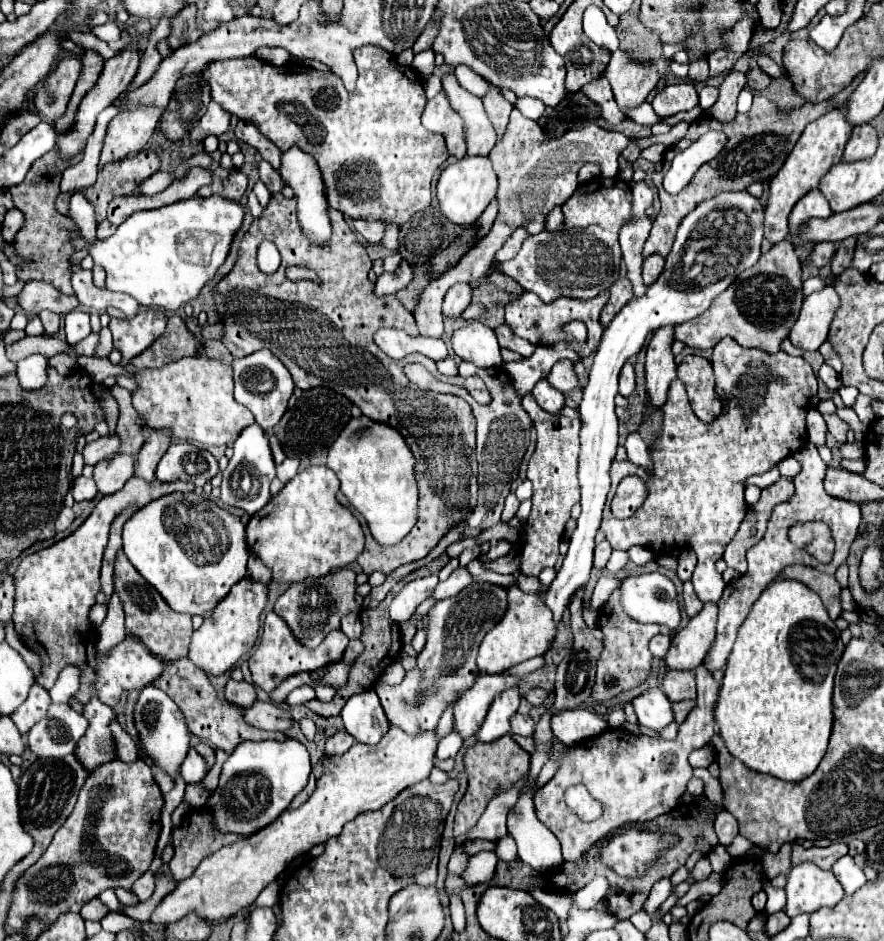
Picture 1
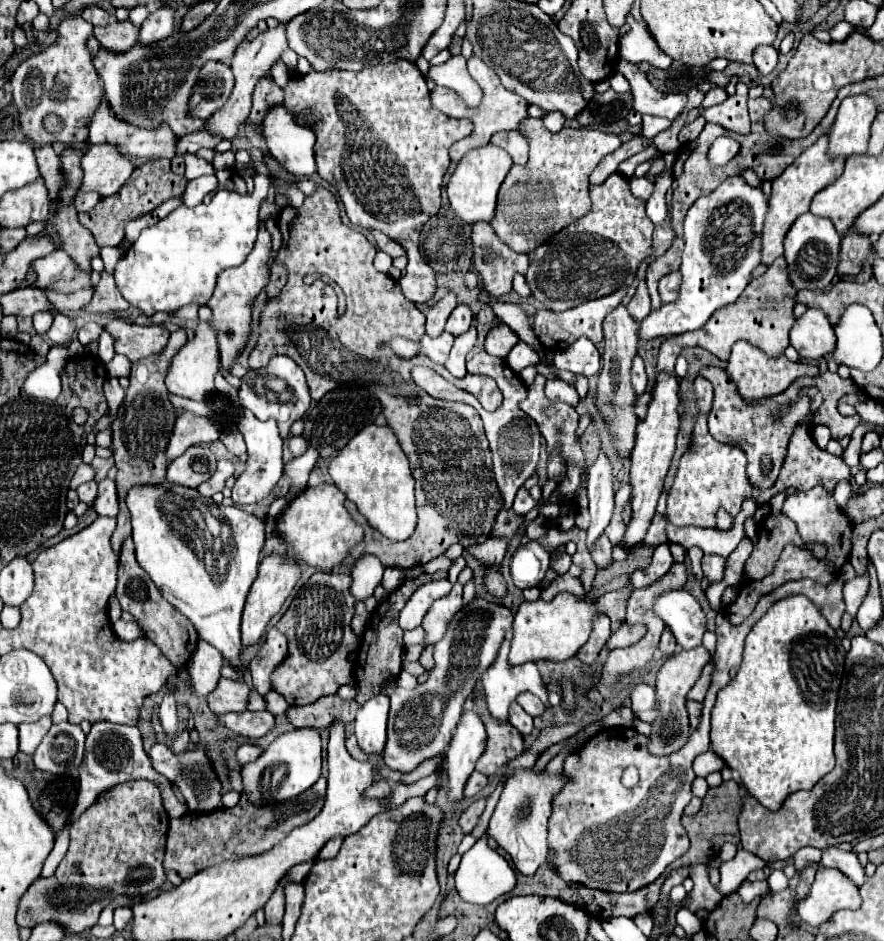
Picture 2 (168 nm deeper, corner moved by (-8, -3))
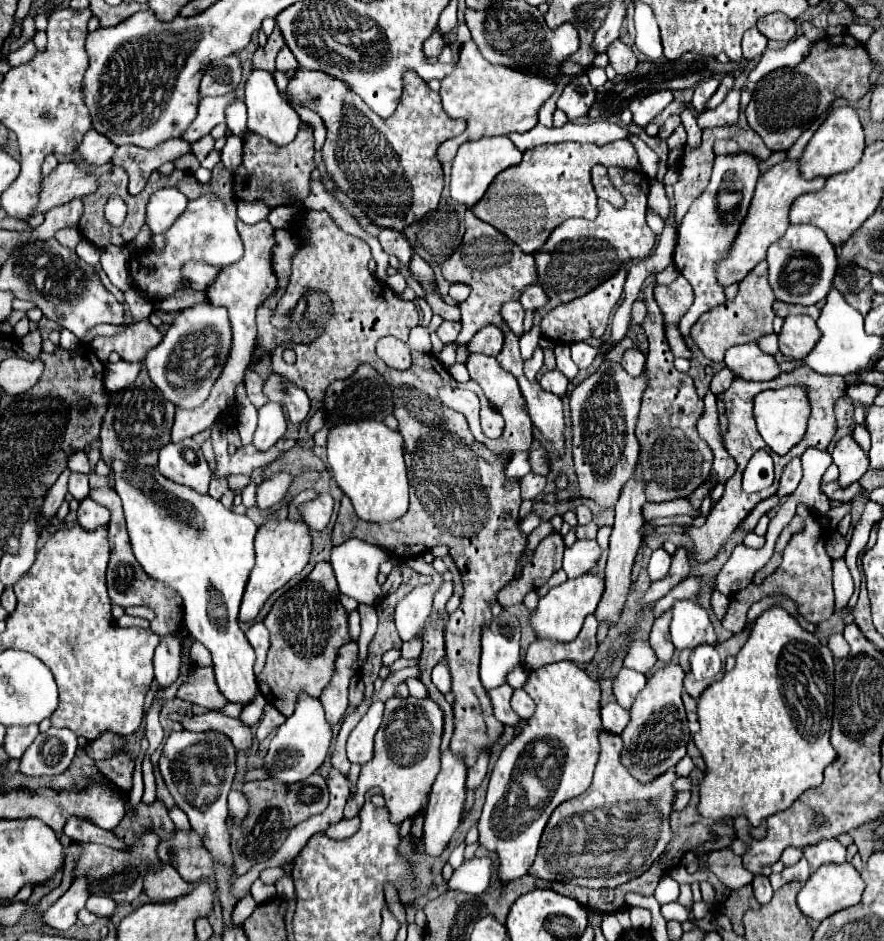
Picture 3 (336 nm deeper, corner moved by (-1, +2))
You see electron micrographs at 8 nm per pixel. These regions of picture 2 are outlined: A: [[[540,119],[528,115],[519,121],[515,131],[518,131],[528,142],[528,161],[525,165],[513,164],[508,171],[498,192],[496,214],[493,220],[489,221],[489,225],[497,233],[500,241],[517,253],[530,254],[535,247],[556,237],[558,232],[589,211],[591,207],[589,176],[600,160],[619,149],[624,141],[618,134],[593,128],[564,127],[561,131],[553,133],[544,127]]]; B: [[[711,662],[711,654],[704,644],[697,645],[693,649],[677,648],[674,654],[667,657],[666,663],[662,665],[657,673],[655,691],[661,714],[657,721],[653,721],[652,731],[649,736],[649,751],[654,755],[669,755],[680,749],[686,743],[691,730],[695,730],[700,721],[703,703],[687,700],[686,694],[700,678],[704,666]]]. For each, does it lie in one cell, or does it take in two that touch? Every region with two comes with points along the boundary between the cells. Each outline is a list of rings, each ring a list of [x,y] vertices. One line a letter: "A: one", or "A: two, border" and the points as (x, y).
A: one
B: two, border (687, 700), (685, 706), (691, 729)

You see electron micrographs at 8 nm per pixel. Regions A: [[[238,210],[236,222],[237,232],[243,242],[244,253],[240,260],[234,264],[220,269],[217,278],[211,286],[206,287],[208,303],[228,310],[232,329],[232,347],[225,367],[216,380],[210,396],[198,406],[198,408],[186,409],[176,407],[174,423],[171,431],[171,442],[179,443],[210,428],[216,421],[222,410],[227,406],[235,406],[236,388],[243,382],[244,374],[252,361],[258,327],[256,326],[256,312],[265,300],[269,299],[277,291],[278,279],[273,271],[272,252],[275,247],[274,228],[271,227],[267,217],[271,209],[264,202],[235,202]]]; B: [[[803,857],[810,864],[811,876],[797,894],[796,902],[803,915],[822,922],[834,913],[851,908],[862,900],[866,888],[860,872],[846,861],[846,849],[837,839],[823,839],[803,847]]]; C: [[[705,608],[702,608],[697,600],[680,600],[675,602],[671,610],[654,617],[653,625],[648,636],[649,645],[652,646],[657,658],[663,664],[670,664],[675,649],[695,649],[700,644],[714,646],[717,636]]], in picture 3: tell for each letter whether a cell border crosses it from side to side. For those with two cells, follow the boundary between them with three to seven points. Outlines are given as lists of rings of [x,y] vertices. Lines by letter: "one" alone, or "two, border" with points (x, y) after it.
A: two, border (238, 219), (249, 224), (255, 223), (260, 219), (266, 219)
B: two, border (845, 862), (827, 862), (812, 871)
C: two, border (671, 610), (669, 636), (675, 648)

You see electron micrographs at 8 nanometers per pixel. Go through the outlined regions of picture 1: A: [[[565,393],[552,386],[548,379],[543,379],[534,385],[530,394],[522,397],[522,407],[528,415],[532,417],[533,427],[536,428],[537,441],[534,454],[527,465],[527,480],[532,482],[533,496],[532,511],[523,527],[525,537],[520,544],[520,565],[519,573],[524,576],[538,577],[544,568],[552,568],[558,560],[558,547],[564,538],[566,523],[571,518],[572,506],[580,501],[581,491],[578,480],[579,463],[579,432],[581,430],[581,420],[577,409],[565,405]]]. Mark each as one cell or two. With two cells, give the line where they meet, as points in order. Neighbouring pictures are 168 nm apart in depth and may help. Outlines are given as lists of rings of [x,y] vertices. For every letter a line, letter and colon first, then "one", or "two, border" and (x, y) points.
A: two, border (531, 393), (535, 401), (551, 413), (556, 413), (565, 405)

